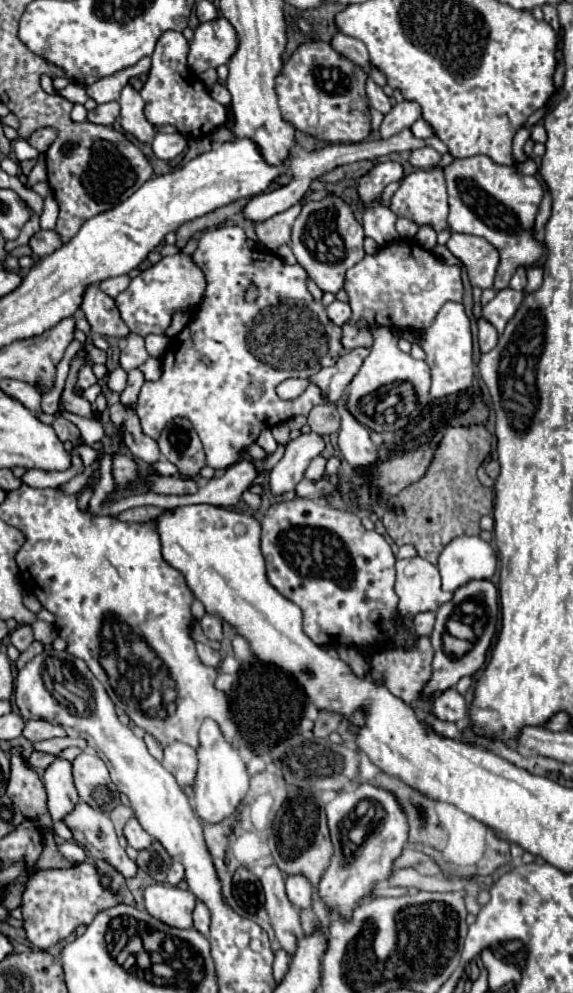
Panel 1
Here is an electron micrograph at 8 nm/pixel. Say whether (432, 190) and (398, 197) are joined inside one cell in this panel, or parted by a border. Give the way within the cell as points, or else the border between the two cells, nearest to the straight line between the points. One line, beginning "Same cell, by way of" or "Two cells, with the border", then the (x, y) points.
Same cell, by way of (414, 191)

